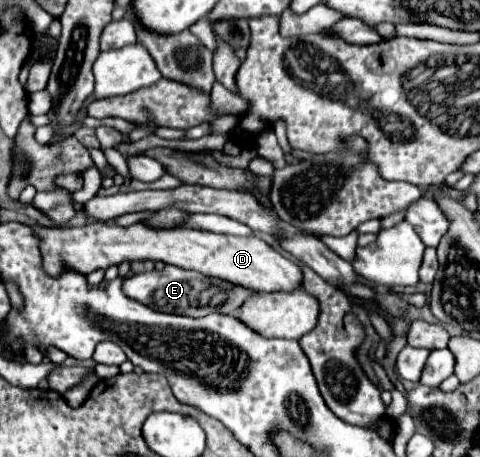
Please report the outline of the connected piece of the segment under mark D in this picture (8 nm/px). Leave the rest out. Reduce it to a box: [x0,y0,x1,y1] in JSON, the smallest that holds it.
[29,223,301,293]

